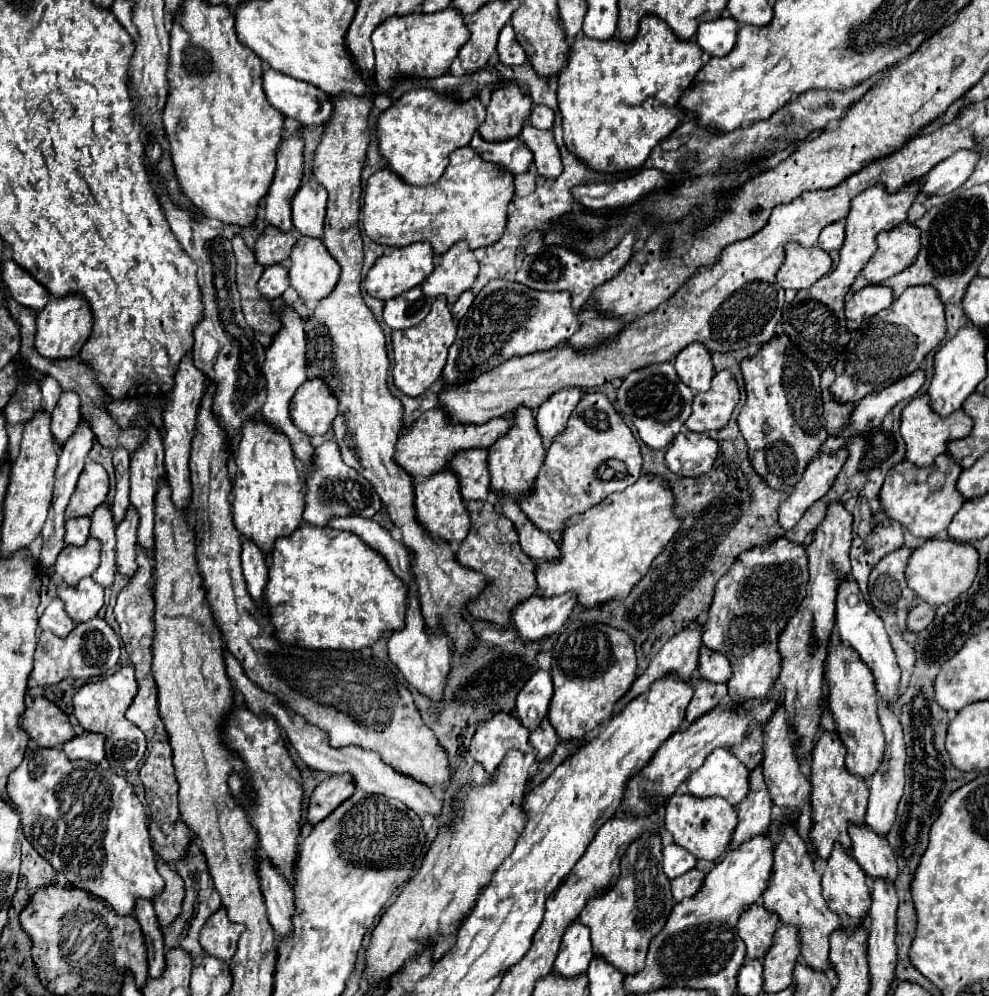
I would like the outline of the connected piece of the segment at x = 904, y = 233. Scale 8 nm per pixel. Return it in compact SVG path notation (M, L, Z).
M902 222L888 232L878 234L878 250L870 258L870 262L862 268L862 276L872 284L882 284L890 276L902 272L906 266L912 264L912 258L920 252L920 230L914 228L910 222Z

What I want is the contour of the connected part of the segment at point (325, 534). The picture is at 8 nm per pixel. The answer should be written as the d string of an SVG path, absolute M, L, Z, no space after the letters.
M304 524L290 536L282 536L274 542L268 560L264 610L268 622L274 626L274 636L284 644L296 644L310 650L360 650L372 646L386 630L404 626L406 586L396 578L386 560L352 532Z

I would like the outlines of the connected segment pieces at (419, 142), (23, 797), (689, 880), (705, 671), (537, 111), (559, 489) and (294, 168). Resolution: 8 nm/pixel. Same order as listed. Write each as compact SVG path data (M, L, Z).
M418 88L402 94L376 120L378 150L386 158L388 168L406 184L428 186L440 180L448 166L448 156L456 148L466 146L478 126L484 122L486 110L480 98L460 102L450 96L438 96L432 90Z
M32 748L26 752L22 764L10 774L8 796L22 810L24 836L34 850L48 860L54 870L62 872L72 886L102 898L116 910L116 914L132 914L136 898L150 900L162 892L164 880L156 872L156 854L146 828L144 806L134 794L134 786L110 768L102 768L92 762L68 760L60 748Z
M698 868L686 872L686 874L680 876L680 878L674 878L674 880L670 882L674 900L680 902L680 900L684 900L684 898L688 898L688 896L694 896L696 890L700 888L702 880L704 880L704 872L698 870Z
M702 646L700 648L698 674L708 682L726 682L730 678L732 670L730 670L730 662L724 656L720 656L720 654L708 650L706 646Z
M534 106L530 114L530 126L540 130L552 130L554 126L554 112L548 106Z
M586 392L568 418L564 432L552 440L532 490L520 496L518 504L536 528L560 534L564 520L586 512L606 496L634 484L640 470L640 448L632 430L622 422L602 392Z
M294 130L282 146L278 148L278 168L274 182L268 190L266 196L266 222L280 232L290 232L292 230L292 212L290 212L290 200L300 188L300 178L302 178L302 150L304 142L300 138L300 132Z

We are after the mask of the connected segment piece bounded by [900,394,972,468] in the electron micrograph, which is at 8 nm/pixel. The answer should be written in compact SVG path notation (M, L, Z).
M926 394L912 398L904 406L904 412L900 416L900 434L906 442L906 460L920 466L920 468L930 466L936 460L936 456L946 452L946 446L950 440L964 438L964 436L968 436L970 430L972 430L972 420L968 420L968 416L962 410L952 412L948 418L940 418L938 414L934 414L930 410Z

